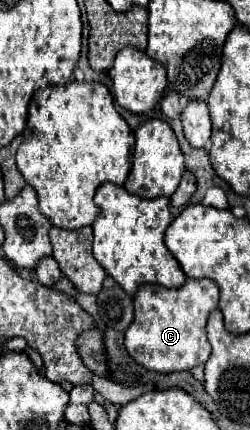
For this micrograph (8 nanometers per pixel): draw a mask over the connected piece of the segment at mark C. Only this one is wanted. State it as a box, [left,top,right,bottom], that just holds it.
[124,279,218,373]

